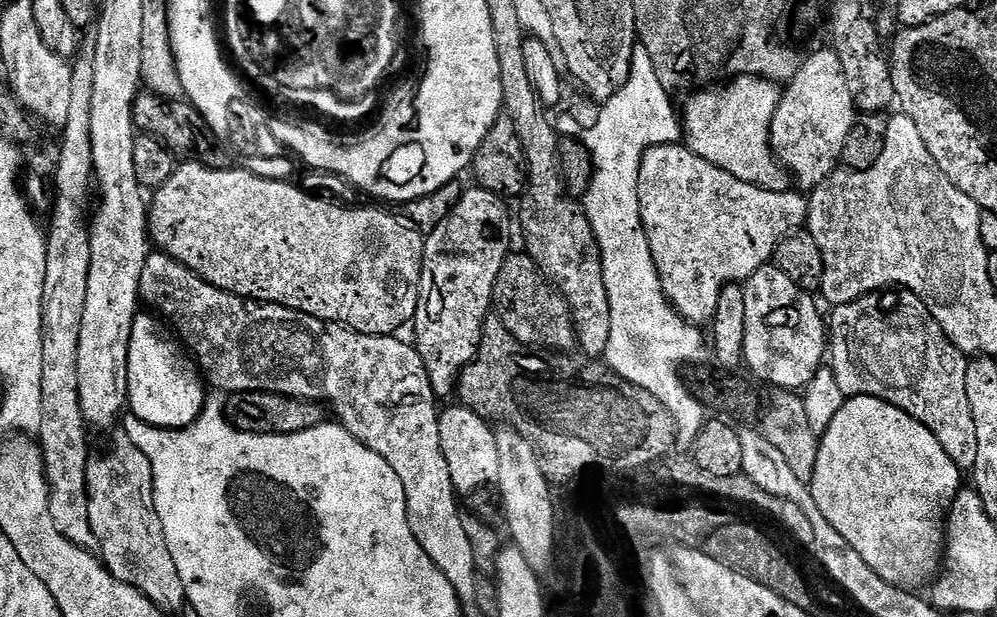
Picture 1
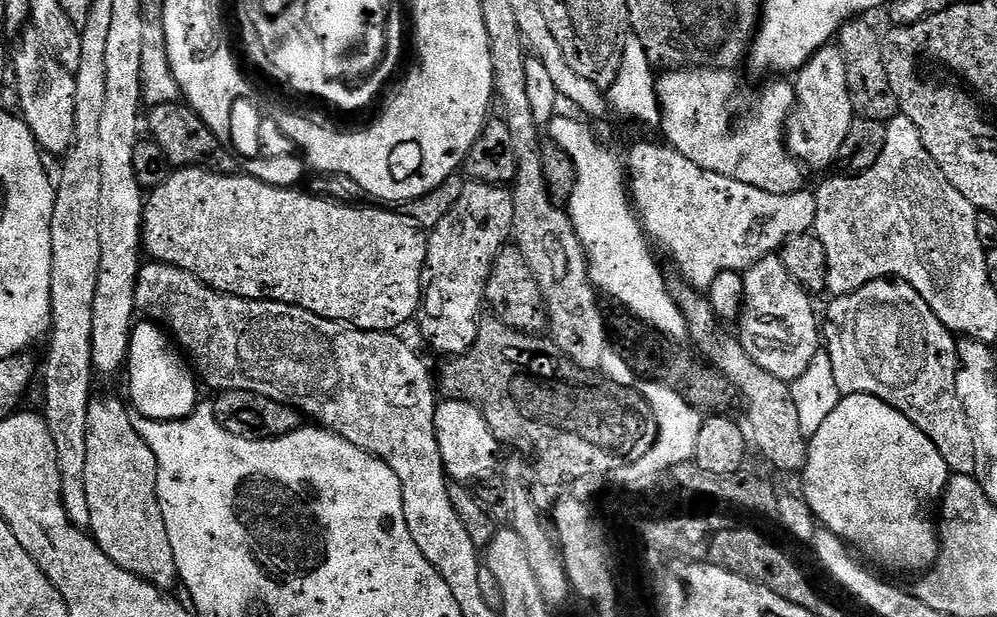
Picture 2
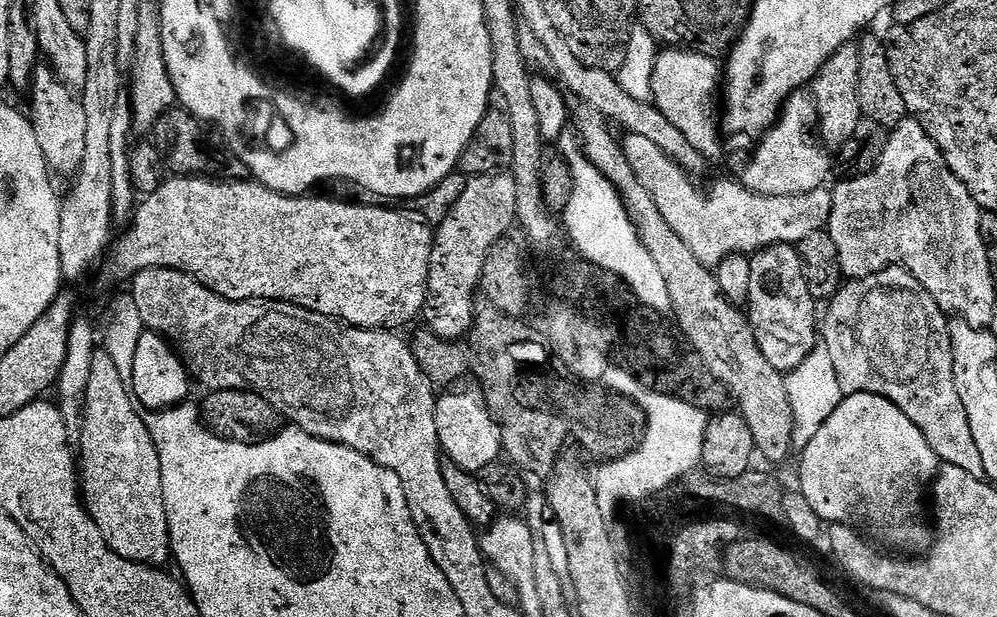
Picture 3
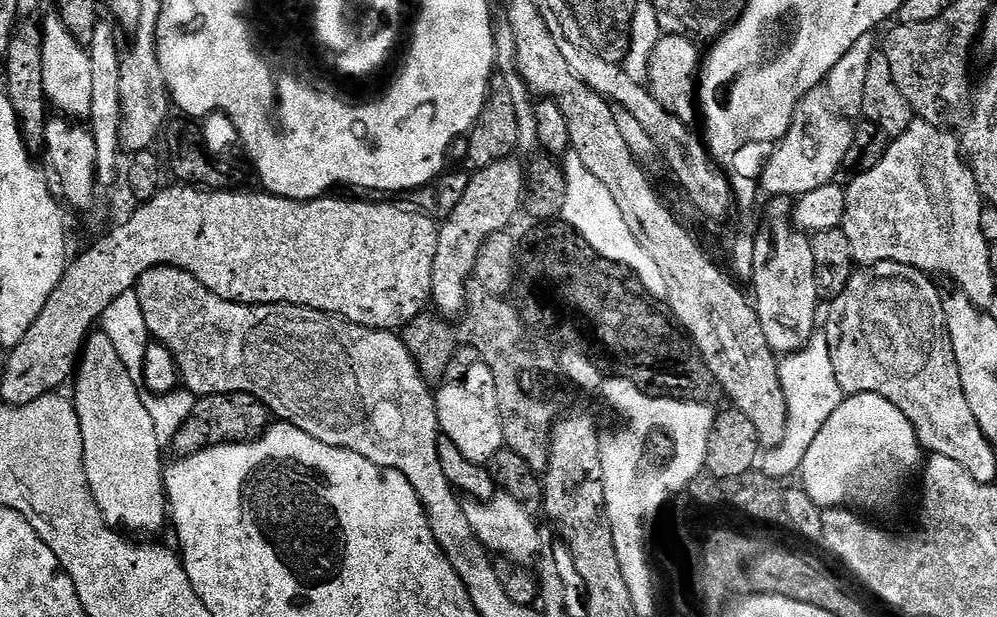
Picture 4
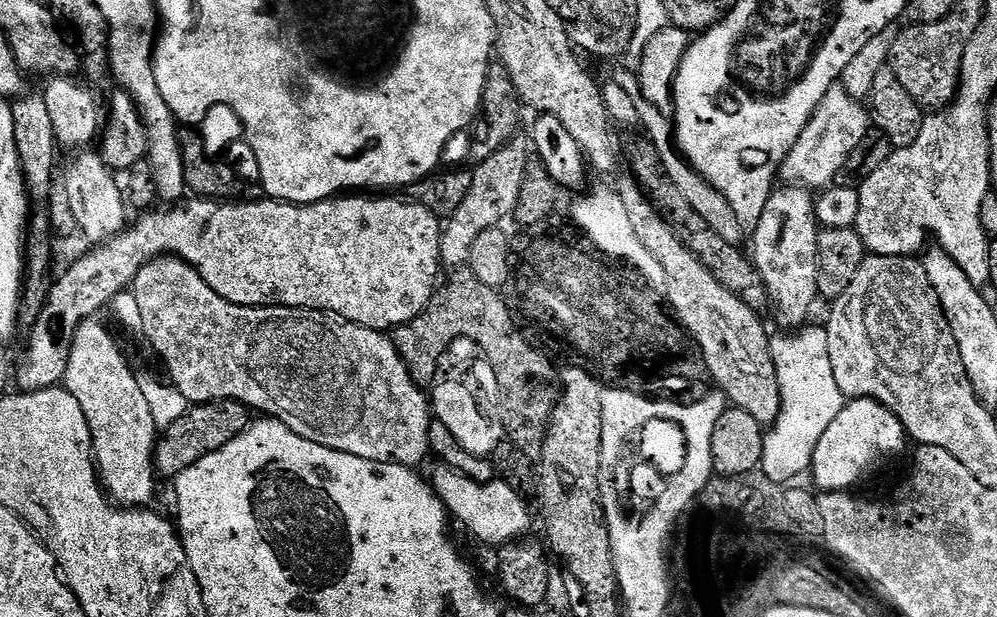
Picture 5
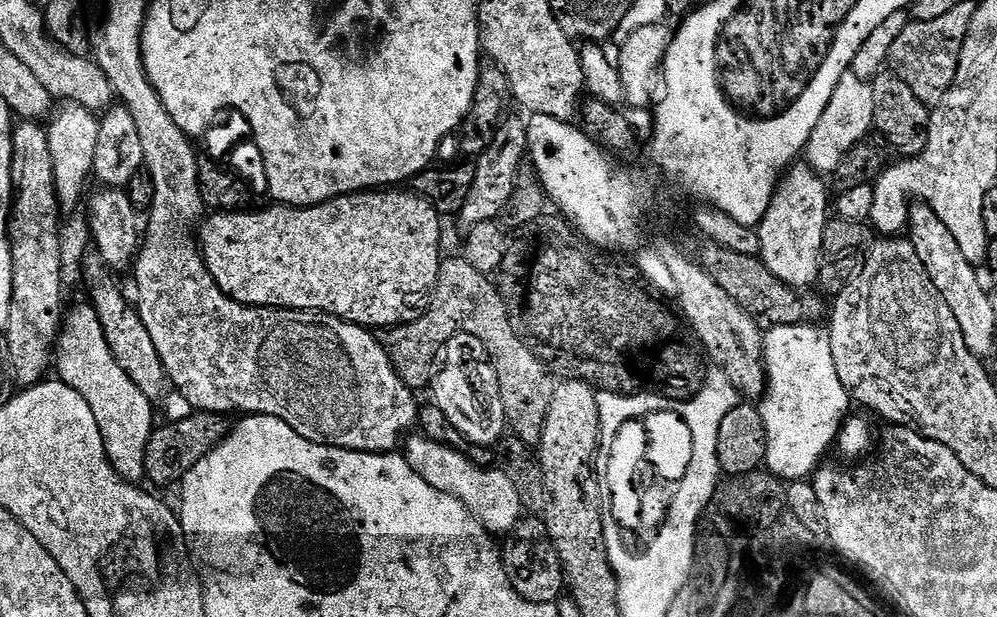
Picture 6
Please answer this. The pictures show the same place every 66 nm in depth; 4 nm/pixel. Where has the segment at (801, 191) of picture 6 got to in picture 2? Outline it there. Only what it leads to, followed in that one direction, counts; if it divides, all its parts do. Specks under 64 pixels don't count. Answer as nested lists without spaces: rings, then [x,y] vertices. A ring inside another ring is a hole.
[[[779,255],[764,256],[743,273],[745,300],[738,335],[746,354],[774,378],[793,382],[814,360],[822,348],[822,328],[816,324],[813,297],[791,276]]]

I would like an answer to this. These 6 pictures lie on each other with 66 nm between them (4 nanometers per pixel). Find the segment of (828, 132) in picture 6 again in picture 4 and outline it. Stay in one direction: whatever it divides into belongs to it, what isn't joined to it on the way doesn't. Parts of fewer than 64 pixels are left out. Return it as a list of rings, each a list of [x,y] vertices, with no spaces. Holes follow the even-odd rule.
[[[806,99],[796,107],[790,130],[771,149],[772,157],[764,164],[764,173],[758,176],[761,189],[769,192],[772,198],[799,198],[818,190],[818,186],[833,183],[840,175],[842,158],[846,158],[846,150],[850,150],[850,142],[854,142],[856,129],[851,119],[845,118],[835,108],[824,104],[812,104],[811,99]]]

